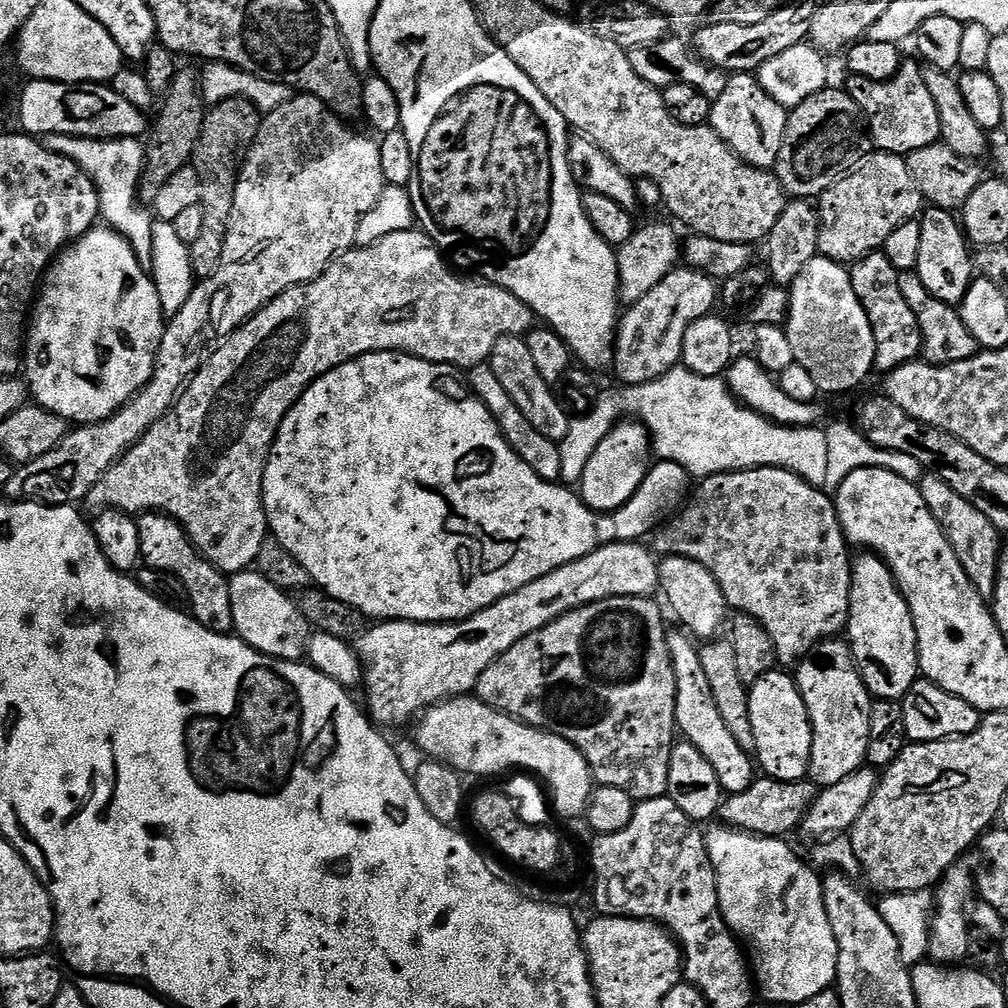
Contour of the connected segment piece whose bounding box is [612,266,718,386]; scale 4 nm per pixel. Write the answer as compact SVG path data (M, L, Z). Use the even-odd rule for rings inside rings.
M687 266L672 270L650 293L644 294L638 302L629 305L617 323L616 342L613 351L613 371L617 372L623 385L634 386L657 380L679 365L681 361L682 342L690 324L702 316L709 315L718 302L718 288L715 281L703 272L694 271Z

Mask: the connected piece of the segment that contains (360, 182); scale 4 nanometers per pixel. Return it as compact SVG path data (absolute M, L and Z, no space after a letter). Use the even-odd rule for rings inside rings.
M303 94L293 95L291 100L261 119L256 137L240 165L226 246L222 246L224 261L212 276L201 279L193 287L190 298L186 298L186 306L182 306L182 310L165 323L158 337L147 384L108 420L73 427L63 442L50 450L50 454L42 454L42 458L19 465L15 469L17 472L4 484L3 495L7 499L30 504L73 506L87 501L93 486L175 406L188 381L200 368L202 357L209 351L208 344L215 345L231 336L287 288L308 284L321 276L338 254L349 251L355 245L358 222L372 209L374 202L378 202L386 183L380 157L381 145L344 124L347 123L327 104Z

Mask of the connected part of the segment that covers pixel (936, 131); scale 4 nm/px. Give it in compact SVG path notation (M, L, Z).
M905 59L894 78L882 82L861 76L847 77L846 91L860 108L871 143L873 140L879 151L892 152L895 156L907 157L909 152L922 150L941 139L938 106L934 106L934 98L930 98L930 90L923 80L925 69L913 60Z

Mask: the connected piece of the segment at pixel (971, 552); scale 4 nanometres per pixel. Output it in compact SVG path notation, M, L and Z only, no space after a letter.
M928 474L919 481L918 487L930 514L940 523L940 528L944 532L944 537L950 542L954 554L960 560L960 565L966 570L970 582L976 587L981 596L988 598L996 591L996 575L1000 569L1000 554L1002 551L1001 533L996 531L996 527L962 494L950 490L950 486L945 480L941 480L939 475Z

